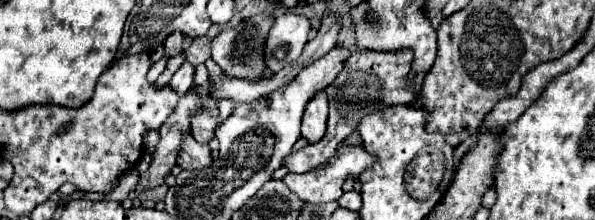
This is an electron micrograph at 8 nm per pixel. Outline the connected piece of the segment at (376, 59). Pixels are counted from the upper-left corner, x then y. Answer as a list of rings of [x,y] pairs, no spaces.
[[[402,49],[396,53],[380,53],[380,51],[354,51],[350,59],[344,65],[344,71],[336,77],[332,85],[328,85],[326,95],[330,103],[330,115],[328,115],[328,129],[326,135],[316,145],[306,145],[300,151],[292,151],[290,157],[286,157],[286,167],[292,173],[306,173],[320,165],[324,165],[340,147],[342,141],[346,141],[352,133],[356,133],[360,121],[368,113],[376,113],[382,107],[392,105],[412,105],[422,91],[424,75],[420,73],[414,77],[414,81],[408,81],[408,73],[412,67],[414,53],[410,49]]]

